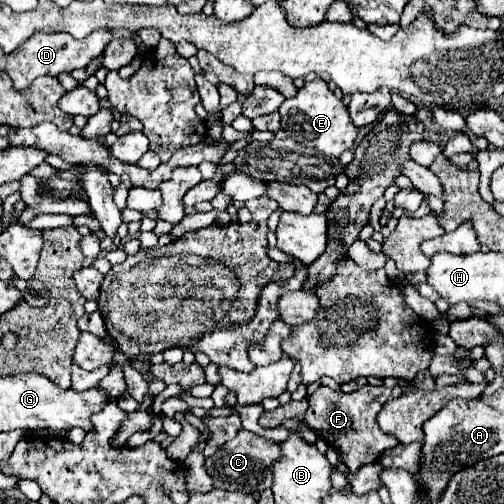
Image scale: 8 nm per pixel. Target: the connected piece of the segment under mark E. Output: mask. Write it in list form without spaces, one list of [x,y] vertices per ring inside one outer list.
[[[315,78],[313,82],[307,82],[303,88],[297,90],[297,94],[289,100],[285,100],[279,108],[281,114],[281,130],[287,132],[295,142],[301,142],[309,148],[315,148],[317,152],[325,156],[339,158],[345,150],[349,150],[357,138],[357,128],[353,126],[347,108],[343,102],[327,88],[323,78]]]

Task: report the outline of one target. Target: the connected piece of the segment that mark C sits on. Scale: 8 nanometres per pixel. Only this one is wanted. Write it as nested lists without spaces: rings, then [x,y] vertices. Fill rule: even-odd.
[[[239,430],[233,440],[223,444],[213,456],[205,458],[205,470],[213,478],[215,488],[253,494],[253,492],[263,492],[265,488],[271,486],[271,464],[279,460],[279,456],[281,456],[281,448],[277,442],[247,430]]]

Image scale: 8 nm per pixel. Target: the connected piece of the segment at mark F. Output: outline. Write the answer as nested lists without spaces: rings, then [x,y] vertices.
[[[367,384],[361,390],[351,392],[351,394],[345,394],[341,390],[331,390],[327,386],[319,386],[319,390],[307,398],[309,410],[305,412],[305,422],[311,430],[319,432],[321,438],[325,438],[329,444],[333,444],[341,452],[343,462],[349,470],[357,470],[363,464],[375,462],[375,458],[379,454],[383,454],[385,450],[391,450],[399,444],[397,438],[383,434],[377,426],[377,420],[375,420],[375,416],[383,408],[383,404],[389,398],[397,398],[397,396],[401,396],[399,386],[389,390],[385,386],[373,388]]]

